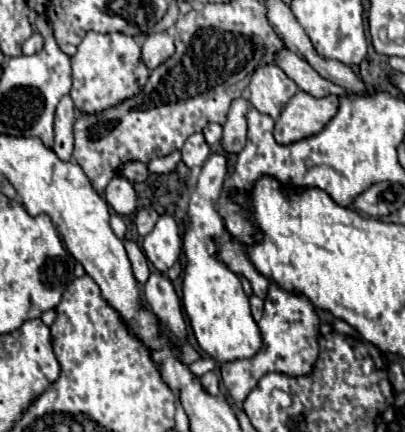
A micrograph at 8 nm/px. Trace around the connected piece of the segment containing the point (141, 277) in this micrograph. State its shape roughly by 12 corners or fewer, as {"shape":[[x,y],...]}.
{"shape":[[126,239],[128,259],[140,285],[150,275],[150,265],[134,241]]}

